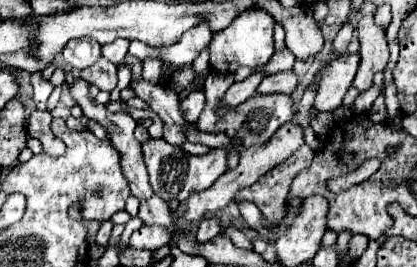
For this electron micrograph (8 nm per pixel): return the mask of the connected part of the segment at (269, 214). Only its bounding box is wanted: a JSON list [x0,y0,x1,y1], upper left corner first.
[234,145,314,225]

